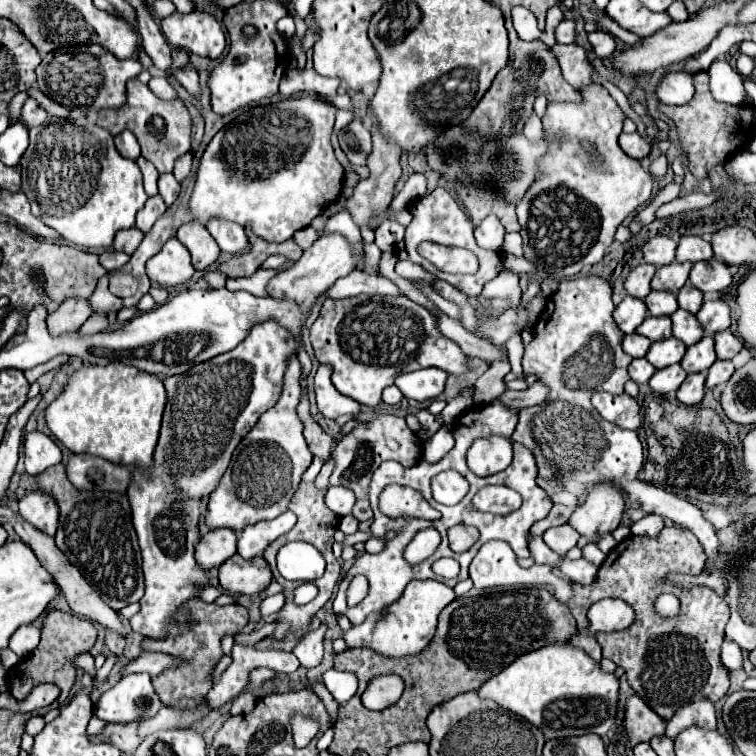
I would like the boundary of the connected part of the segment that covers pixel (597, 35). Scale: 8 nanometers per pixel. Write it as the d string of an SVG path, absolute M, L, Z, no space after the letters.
M595 30L589 36L589 42L593 46L593 52L597 54L597 58L609 58L615 50L615 38L603 30Z

